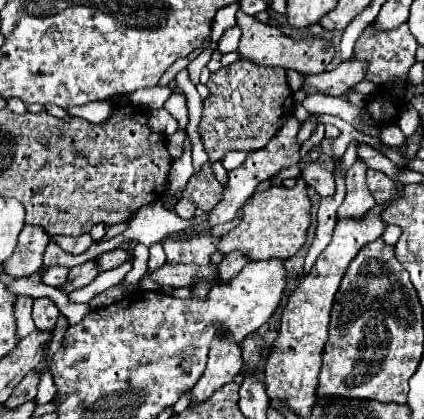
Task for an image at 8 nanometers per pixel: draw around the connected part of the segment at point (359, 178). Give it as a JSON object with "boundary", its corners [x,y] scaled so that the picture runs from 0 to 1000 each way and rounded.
{"boundary":[[[844,377],[816,411],[816,473],[797,501],[797,520],[854,520],[887,482],[863,444],[868,396]]]}

